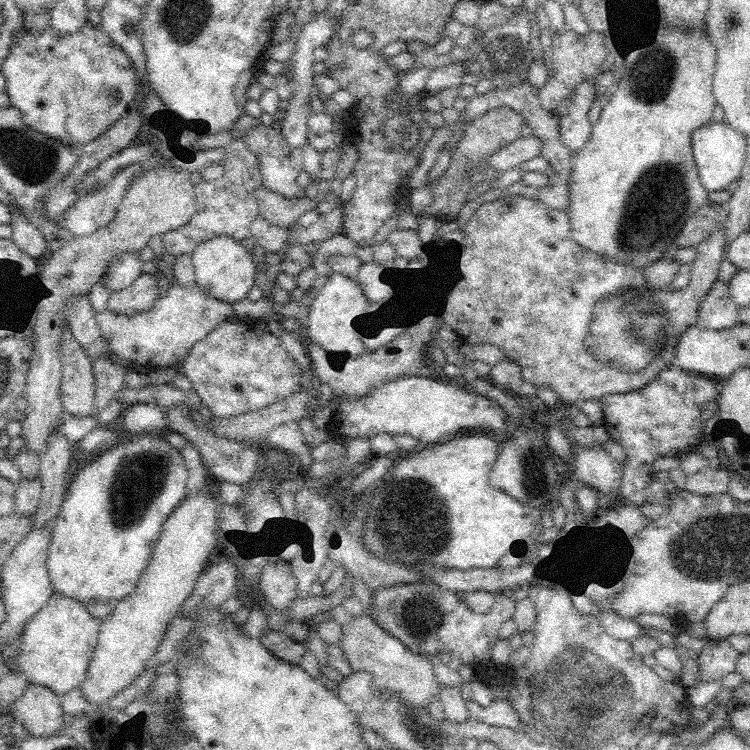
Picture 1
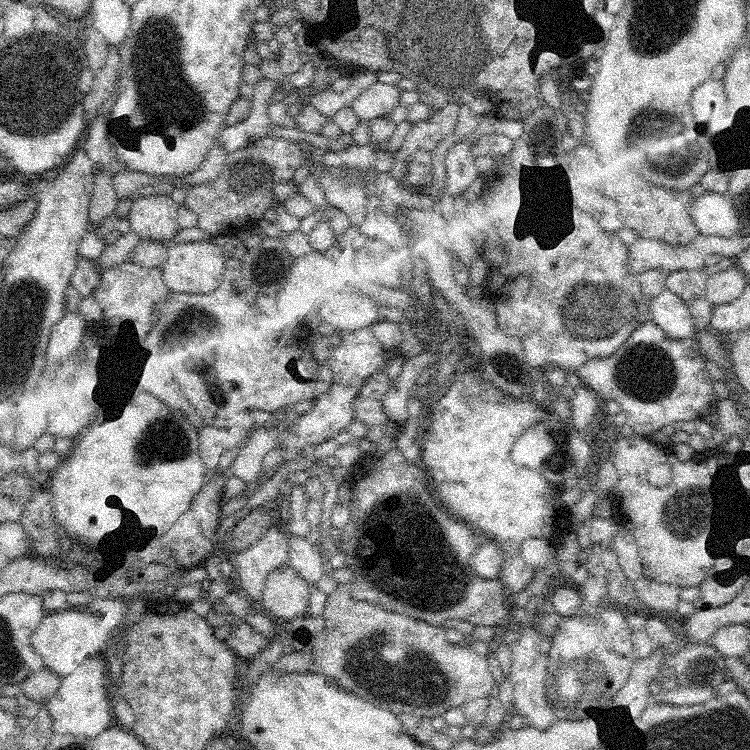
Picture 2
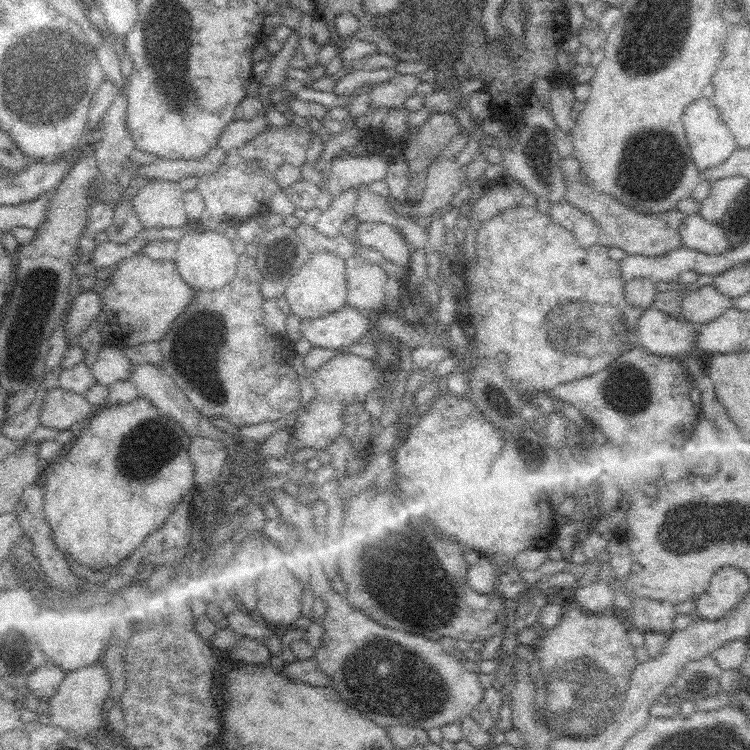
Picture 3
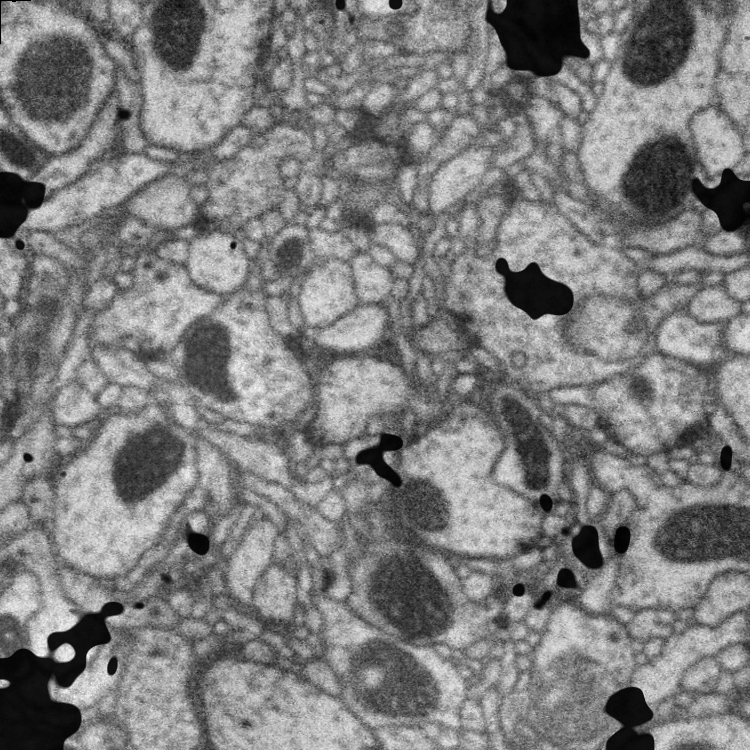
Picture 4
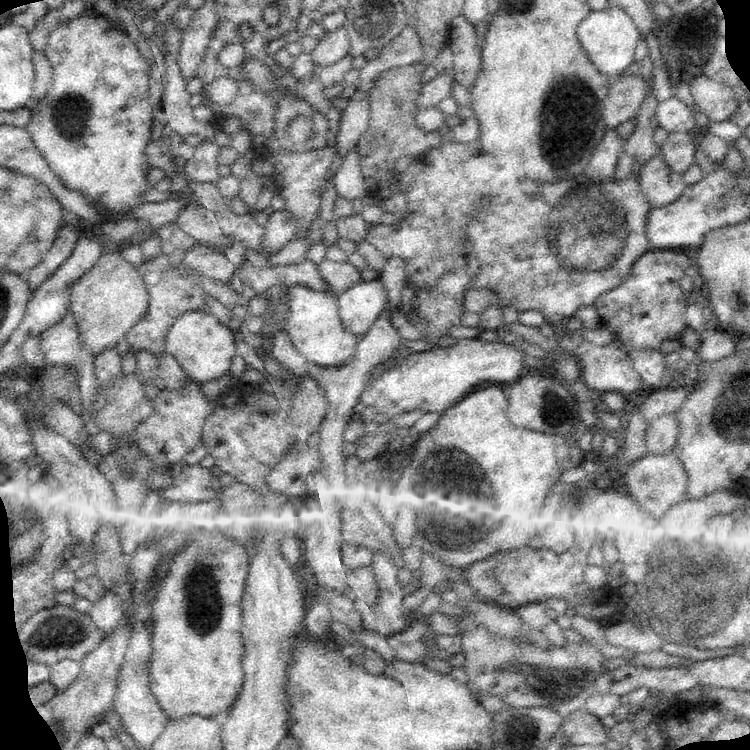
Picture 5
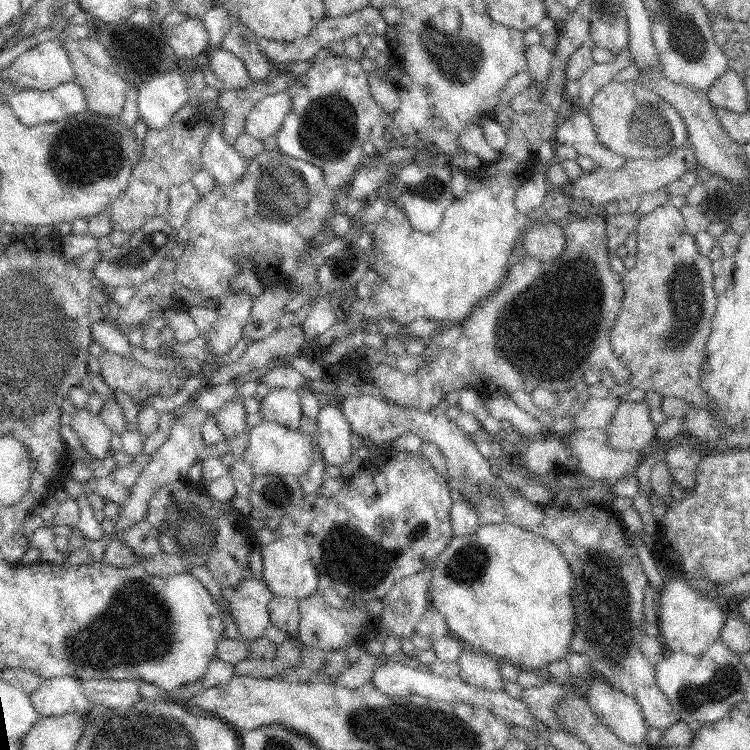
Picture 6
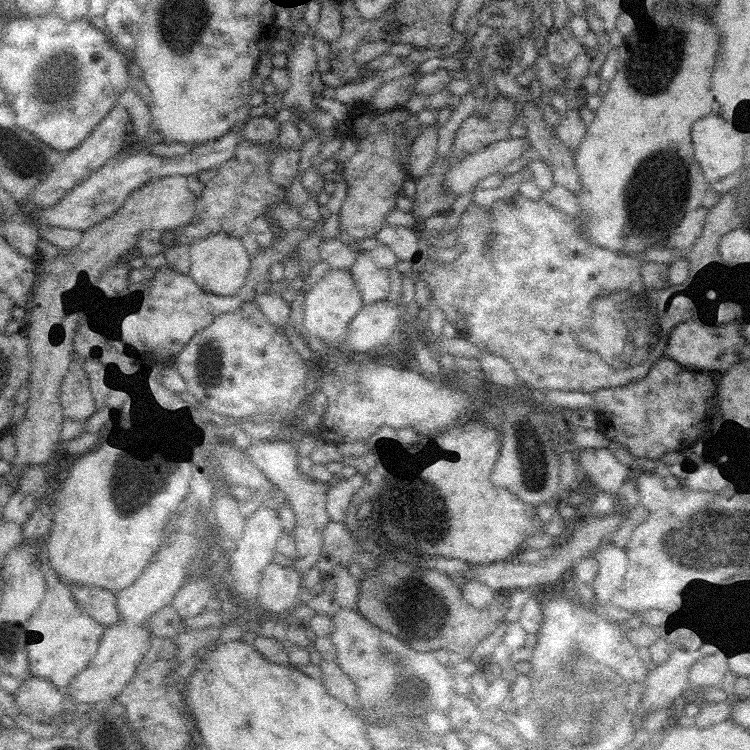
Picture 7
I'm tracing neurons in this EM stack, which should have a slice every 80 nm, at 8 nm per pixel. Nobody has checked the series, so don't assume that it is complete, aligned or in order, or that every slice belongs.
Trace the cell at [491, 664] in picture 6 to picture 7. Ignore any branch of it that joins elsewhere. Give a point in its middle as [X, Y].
[76, 396]

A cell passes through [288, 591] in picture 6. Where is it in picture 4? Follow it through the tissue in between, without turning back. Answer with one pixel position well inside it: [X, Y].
[217, 262]

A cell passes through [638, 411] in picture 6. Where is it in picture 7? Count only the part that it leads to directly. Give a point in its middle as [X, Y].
[280, 587]

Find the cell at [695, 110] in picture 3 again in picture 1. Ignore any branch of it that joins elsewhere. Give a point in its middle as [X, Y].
[719, 151]

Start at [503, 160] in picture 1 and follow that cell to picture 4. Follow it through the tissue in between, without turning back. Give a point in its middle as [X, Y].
[463, 174]

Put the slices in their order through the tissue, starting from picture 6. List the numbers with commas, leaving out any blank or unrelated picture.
6, 2, 3, 4, 7, 1, 5

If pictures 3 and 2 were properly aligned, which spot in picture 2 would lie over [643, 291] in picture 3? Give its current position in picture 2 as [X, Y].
[665, 276]

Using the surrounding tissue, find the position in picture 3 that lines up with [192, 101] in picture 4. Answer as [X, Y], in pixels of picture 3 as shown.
[185, 103]

